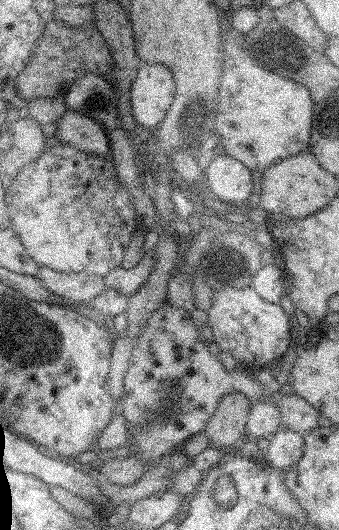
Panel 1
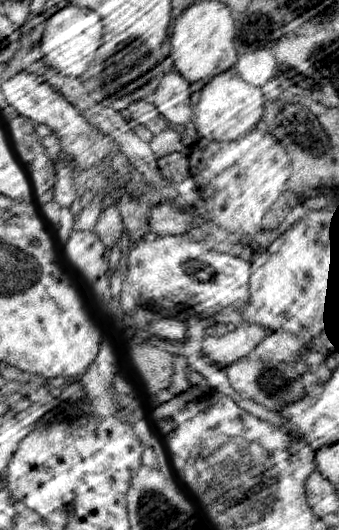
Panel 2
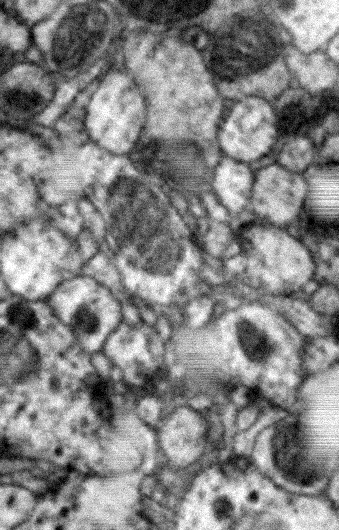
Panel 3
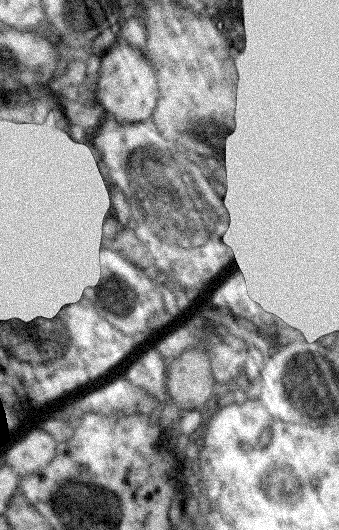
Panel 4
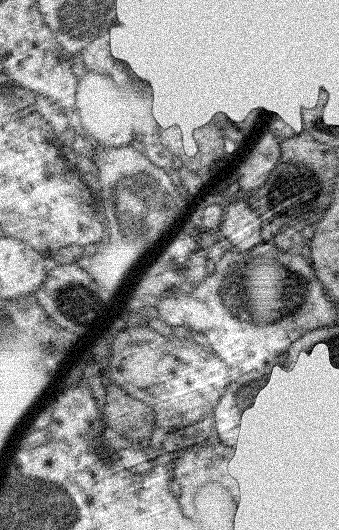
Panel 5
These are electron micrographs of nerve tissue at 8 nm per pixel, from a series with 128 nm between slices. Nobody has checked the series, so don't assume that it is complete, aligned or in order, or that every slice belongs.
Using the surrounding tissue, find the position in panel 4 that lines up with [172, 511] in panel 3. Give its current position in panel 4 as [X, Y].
[195, 448]

